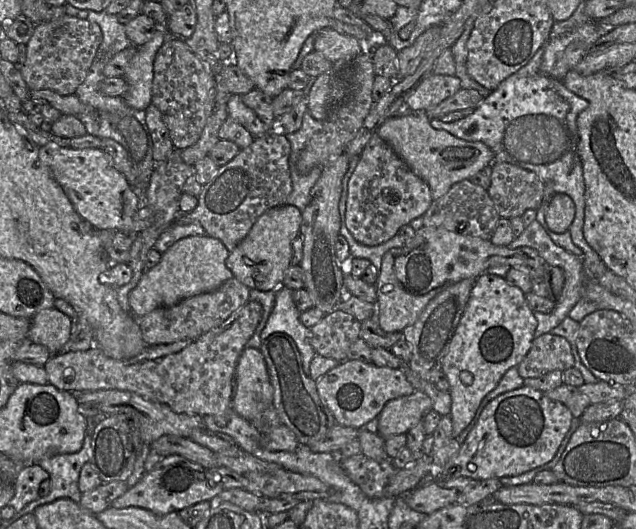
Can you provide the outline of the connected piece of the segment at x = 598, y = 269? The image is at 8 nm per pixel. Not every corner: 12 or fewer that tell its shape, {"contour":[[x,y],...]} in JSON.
{"contour":[[545,47],[474,112],[430,124],[482,142],[573,200],[568,231],[583,235],[577,117],[589,103],[540,70]]}

